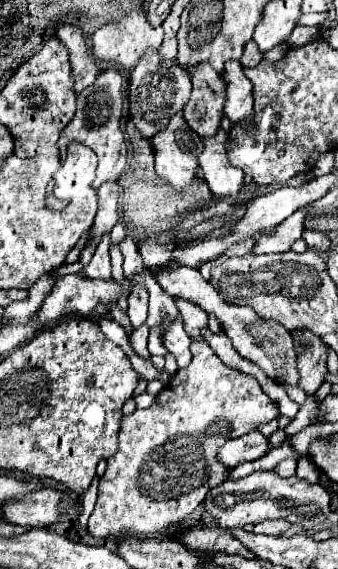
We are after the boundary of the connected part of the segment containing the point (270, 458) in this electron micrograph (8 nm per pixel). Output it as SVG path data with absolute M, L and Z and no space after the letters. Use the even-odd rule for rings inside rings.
M289 438L285 440L283 446L277 446L277 448L271 448L265 456L261 456L259 460L251 462L251 470L273 470L283 458L301 458L293 448L291 448L291 442Z

